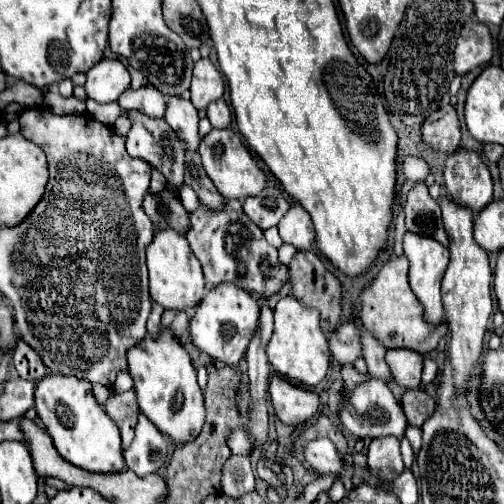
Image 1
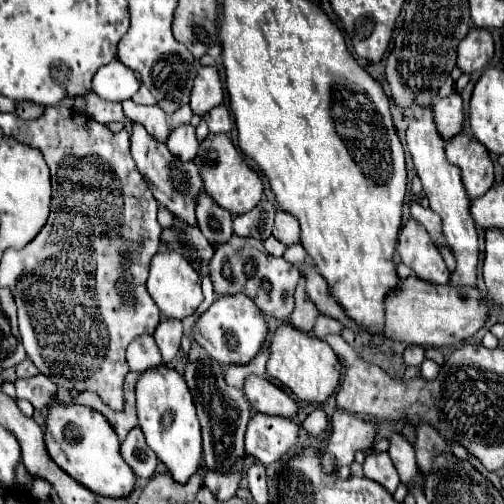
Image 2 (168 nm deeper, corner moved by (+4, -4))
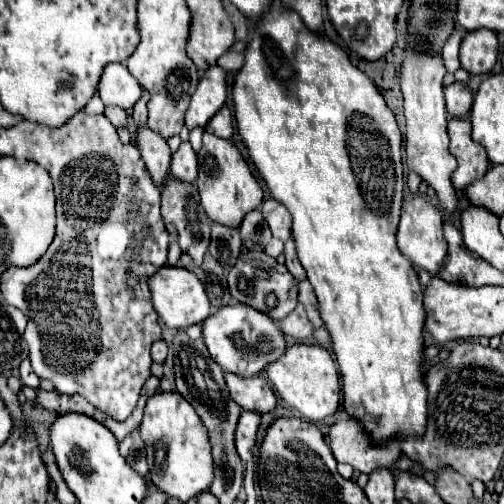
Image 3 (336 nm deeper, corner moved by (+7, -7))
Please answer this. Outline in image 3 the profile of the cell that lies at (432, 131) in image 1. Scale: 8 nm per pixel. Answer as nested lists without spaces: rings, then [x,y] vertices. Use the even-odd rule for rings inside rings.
[[[453,82],[445,88],[445,106],[447,106],[447,114],[451,118],[467,116],[471,104],[473,104],[473,96],[471,96],[467,84]]]

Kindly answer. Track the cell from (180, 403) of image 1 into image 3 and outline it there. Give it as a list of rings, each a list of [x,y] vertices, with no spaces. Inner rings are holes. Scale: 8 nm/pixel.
[[[157,390],[153,396],[149,396],[139,432],[145,442],[149,480],[153,480],[159,490],[163,490],[167,496],[179,498],[181,502],[195,498],[197,492],[209,490],[213,480],[209,436],[201,420],[197,420],[193,406],[179,392]]]

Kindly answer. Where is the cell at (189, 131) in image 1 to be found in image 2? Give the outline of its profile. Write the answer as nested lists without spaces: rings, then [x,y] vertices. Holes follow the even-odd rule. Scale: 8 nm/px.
[[[180,125],[172,129],[168,137],[168,149],[174,157],[180,157],[180,161],[194,161],[198,153],[198,141],[192,125]]]

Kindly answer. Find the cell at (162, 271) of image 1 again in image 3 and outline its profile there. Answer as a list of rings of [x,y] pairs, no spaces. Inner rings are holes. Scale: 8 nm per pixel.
[[[163,266],[159,272],[149,276],[149,290],[151,290],[151,302],[159,318],[173,330],[191,326],[191,324],[201,324],[209,316],[209,300],[203,290],[203,284],[199,278],[181,268],[181,266]]]

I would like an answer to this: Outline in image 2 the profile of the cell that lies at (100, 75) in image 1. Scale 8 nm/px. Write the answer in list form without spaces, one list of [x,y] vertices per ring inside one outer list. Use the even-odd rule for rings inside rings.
[[[118,59],[110,61],[94,75],[92,89],[106,101],[126,101],[140,89],[140,83],[132,69],[122,65]]]

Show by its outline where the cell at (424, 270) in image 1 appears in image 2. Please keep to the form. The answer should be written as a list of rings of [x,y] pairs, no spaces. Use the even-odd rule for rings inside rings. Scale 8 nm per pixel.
[[[408,219],[400,231],[398,239],[398,255],[402,263],[414,269],[414,273],[422,279],[428,279],[432,283],[448,283],[448,269],[446,263],[434,245],[434,241],[428,237],[428,231],[424,225],[420,225],[416,219]]]

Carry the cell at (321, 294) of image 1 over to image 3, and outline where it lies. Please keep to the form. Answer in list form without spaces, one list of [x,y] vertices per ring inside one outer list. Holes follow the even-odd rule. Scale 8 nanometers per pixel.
[[[297,304],[297,308],[285,320],[281,320],[281,332],[285,332],[297,342],[307,342],[313,336],[313,328],[307,320],[303,304]]]

